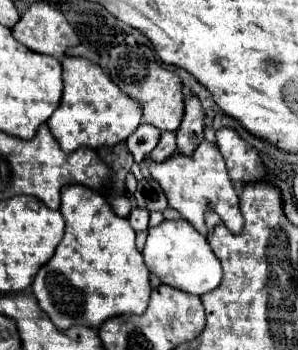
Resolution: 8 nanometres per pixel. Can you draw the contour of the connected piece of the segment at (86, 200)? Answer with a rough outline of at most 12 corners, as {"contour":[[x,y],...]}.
{"contour":[[83,185],[31,285],[57,329],[143,315],[149,269],[127,219]]}

